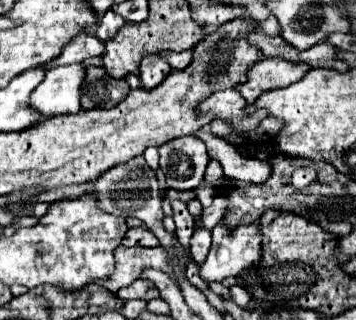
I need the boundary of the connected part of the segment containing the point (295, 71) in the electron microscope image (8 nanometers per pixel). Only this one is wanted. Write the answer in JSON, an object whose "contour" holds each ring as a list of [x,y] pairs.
{"contour":[[[267,58],[249,70],[249,82],[237,86],[237,90],[243,94],[247,104],[253,104],[265,90],[291,86],[309,70],[309,64],[295,64],[285,58]]]}

